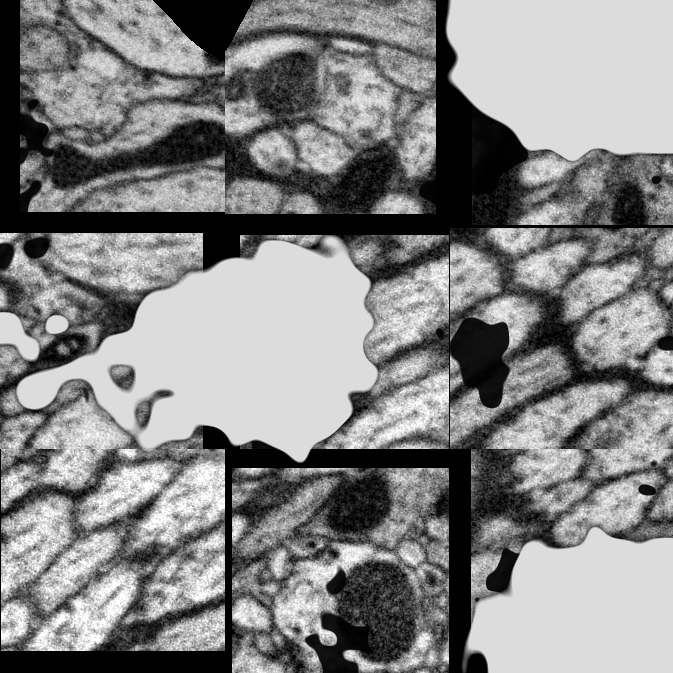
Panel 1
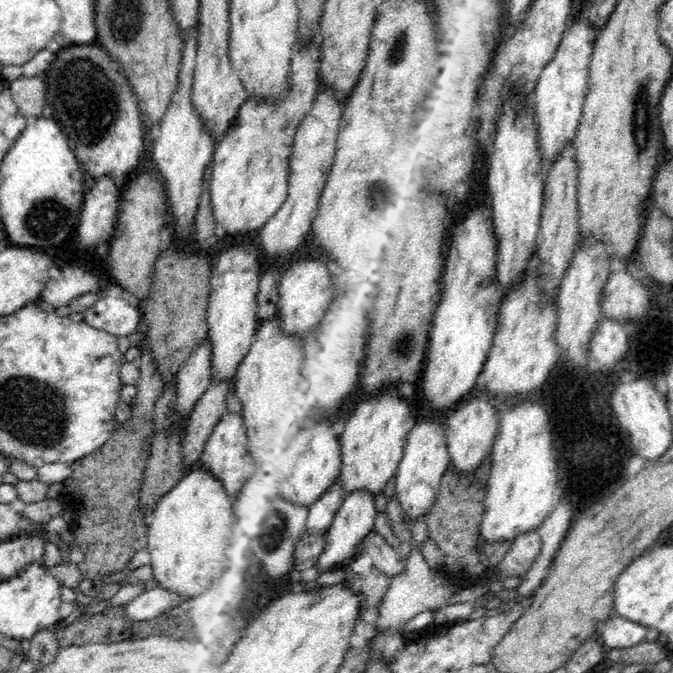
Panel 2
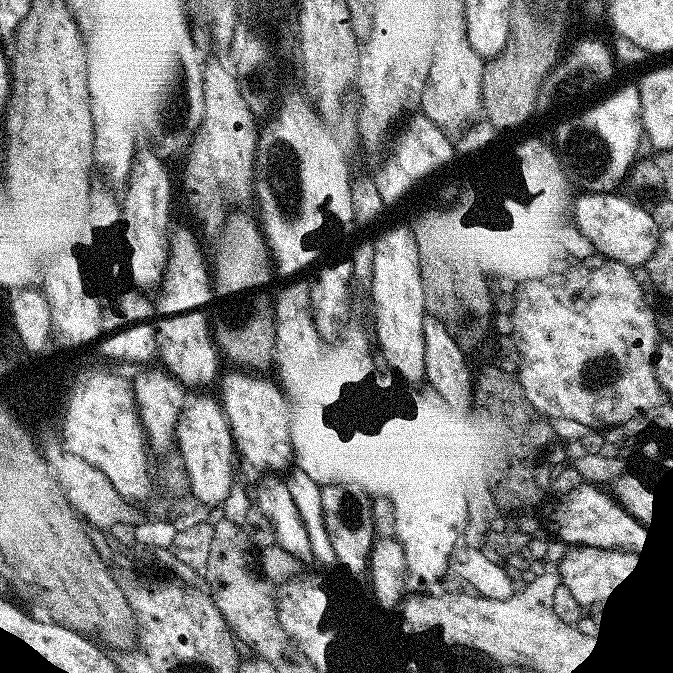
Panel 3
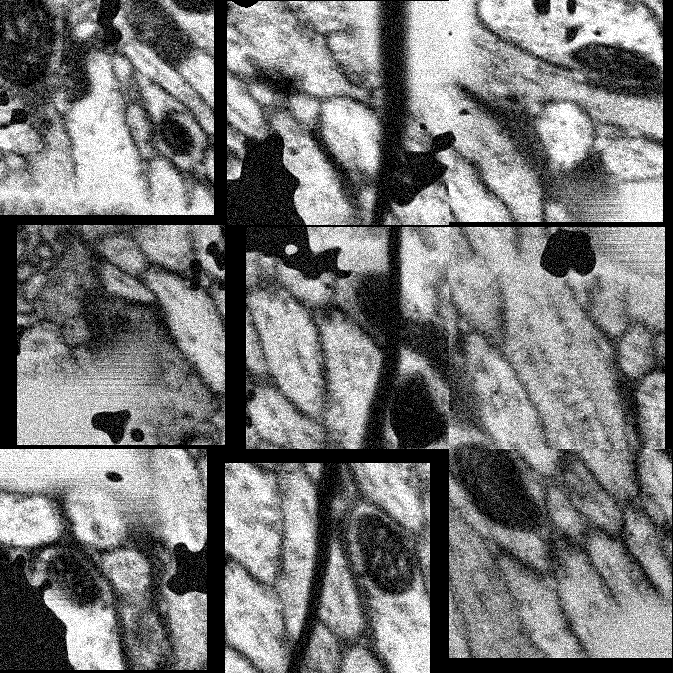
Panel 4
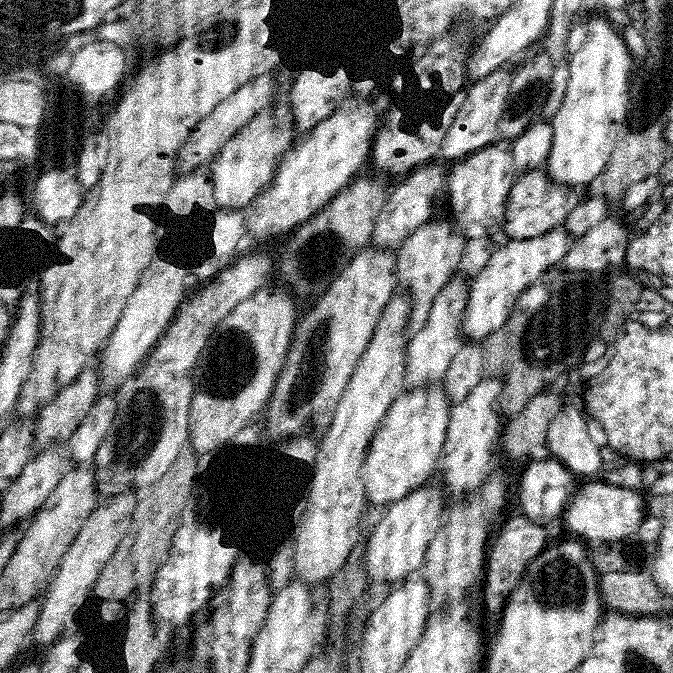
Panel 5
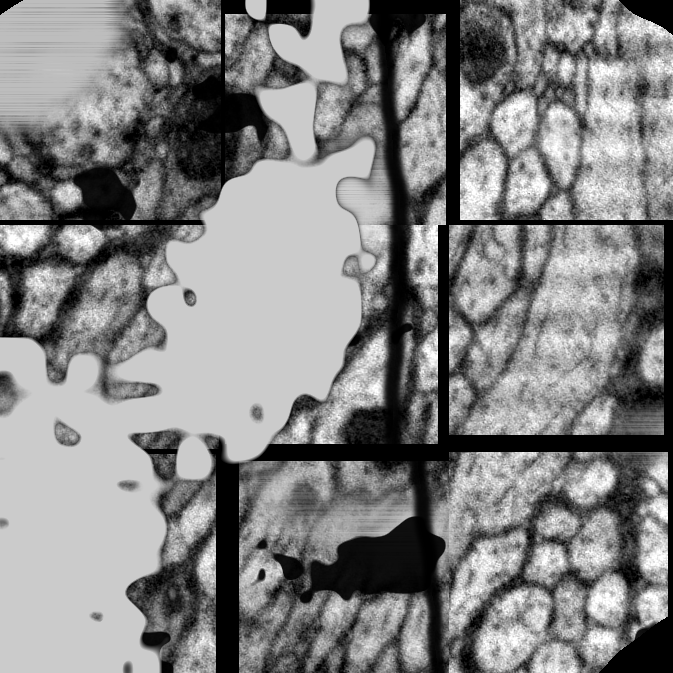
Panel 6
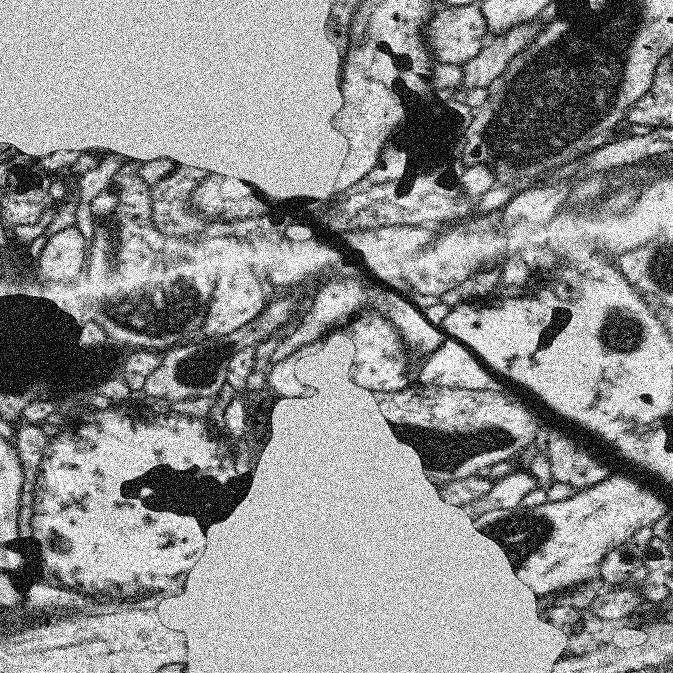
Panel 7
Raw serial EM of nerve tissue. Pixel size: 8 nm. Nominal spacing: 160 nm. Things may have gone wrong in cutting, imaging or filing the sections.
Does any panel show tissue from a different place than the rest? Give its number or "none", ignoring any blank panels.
7

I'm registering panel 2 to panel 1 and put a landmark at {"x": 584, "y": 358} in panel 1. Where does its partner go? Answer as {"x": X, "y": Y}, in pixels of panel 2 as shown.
{"x": 382, "y": 369}

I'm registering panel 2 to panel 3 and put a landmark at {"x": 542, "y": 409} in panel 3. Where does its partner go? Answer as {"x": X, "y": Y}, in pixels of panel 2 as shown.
{"x": 77, "y": 455}

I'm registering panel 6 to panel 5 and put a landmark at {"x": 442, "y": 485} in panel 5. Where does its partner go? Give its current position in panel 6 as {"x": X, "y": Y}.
{"x": 137, "y": 336}

